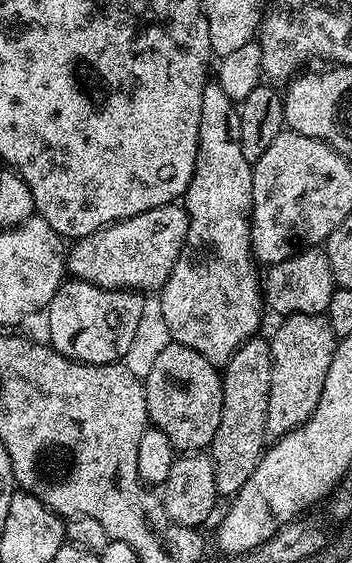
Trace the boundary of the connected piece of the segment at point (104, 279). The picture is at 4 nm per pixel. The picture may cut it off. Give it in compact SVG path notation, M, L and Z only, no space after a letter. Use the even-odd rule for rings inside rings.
M180 203L164 204L155 210L135 214L118 224L109 224L89 236L82 236L68 249L67 272L72 279L91 282L100 288L160 293L165 287L187 238L189 215Z

